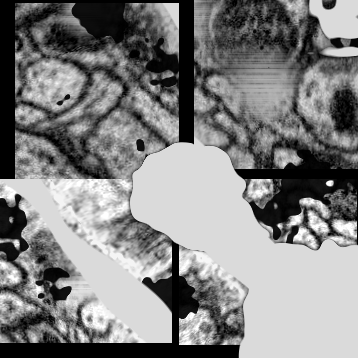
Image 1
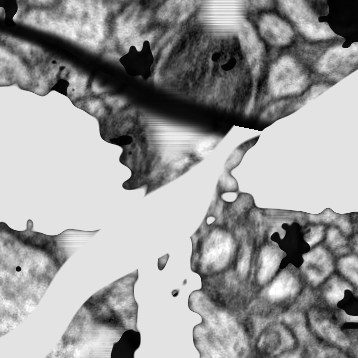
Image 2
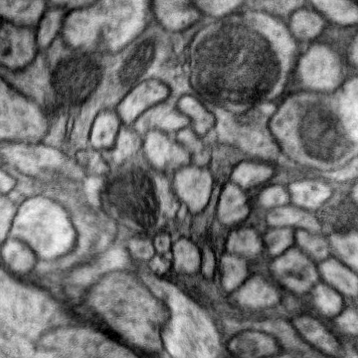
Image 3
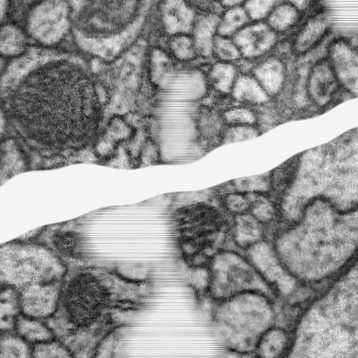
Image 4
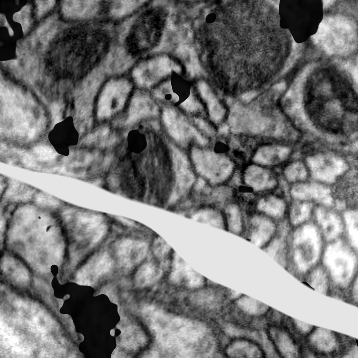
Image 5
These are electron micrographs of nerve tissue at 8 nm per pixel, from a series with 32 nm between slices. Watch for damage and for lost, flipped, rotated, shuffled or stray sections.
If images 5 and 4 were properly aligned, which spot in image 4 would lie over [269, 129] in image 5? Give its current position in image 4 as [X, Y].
[132, 69]

